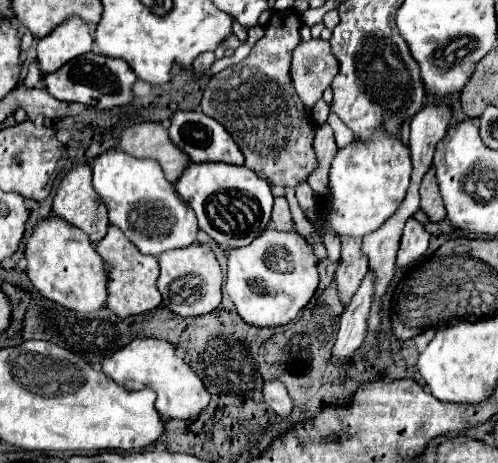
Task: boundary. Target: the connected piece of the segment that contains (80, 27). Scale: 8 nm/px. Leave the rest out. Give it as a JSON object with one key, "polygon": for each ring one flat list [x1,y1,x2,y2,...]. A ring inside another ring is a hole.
{"polygon":[[78,18,66,20,66,24,60,24,50,36,40,38,38,42,38,66,40,72,52,74,58,68,62,68,72,58,78,58,92,50,92,36,90,26,82,24]]}

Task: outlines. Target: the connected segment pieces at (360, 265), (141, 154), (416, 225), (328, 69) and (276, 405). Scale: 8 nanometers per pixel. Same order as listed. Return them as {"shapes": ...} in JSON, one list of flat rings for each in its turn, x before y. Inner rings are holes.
{"shapes":[[[342,238,342,260,336,268,336,284,338,284,338,298,342,300,344,308,350,304,354,292,360,288,368,268,366,268,366,256,362,256,360,250,362,240,360,238]],[[142,122,126,128,120,136,118,148,136,158,158,160,166,178,176,184,190,158,168,136,168,130,160,122]],[[410,218,404,226,404,236,402,236,402,244,398,250,396,266,404,268,404,266,410,266,412,262,420,260,428,250,428,240,430,240,430,234,422,228,422,224,418,220]],[[312,38,308,42,300,42,294,48,290,74,296,94,304,102,306,110,314,108,338,72,340,64,326,40]],[[274,380,274,382,264,382,264,390,262,390,262,392,264,392,266,404,268,404,278,416,282,416,282,418,290,416,294,404,292,404,292,398,288,396,288,390,286,390,286,386,284,386,282,382,278,382,278,380]]]}

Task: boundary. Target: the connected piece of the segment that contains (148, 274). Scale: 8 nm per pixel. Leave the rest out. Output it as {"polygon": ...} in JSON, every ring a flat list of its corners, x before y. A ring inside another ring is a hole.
{"polygon":[[110,226,108,234,104,236,102,242,98,242,96,252,104,258,106,268,108,268,108,276,110,276,110,284,108,284,108,308,120,316,132,316,132,314,142,314,142,312,150,312,154,308,160,306,162,302,162,294,156,288,156,280,160,276,160,266,158,266,158,258,156,256,146,256,142,254,138,248,134,248,134,244,130,244,130,240,126,240,126,236,122,236,122,232,118,232,118,228]]}

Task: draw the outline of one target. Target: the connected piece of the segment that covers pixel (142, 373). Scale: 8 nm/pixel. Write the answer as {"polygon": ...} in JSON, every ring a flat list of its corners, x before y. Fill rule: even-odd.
{"polygon":[[138,338,130,342,126,348,114,352,110,358,104,358,102,370,114,382,130,390,152,388,158,394,156,408,164,420,196,418,210,402,210,392,206,390,204,382,196,376,196,372,182,358,176,356,176,346,166,340]]}

